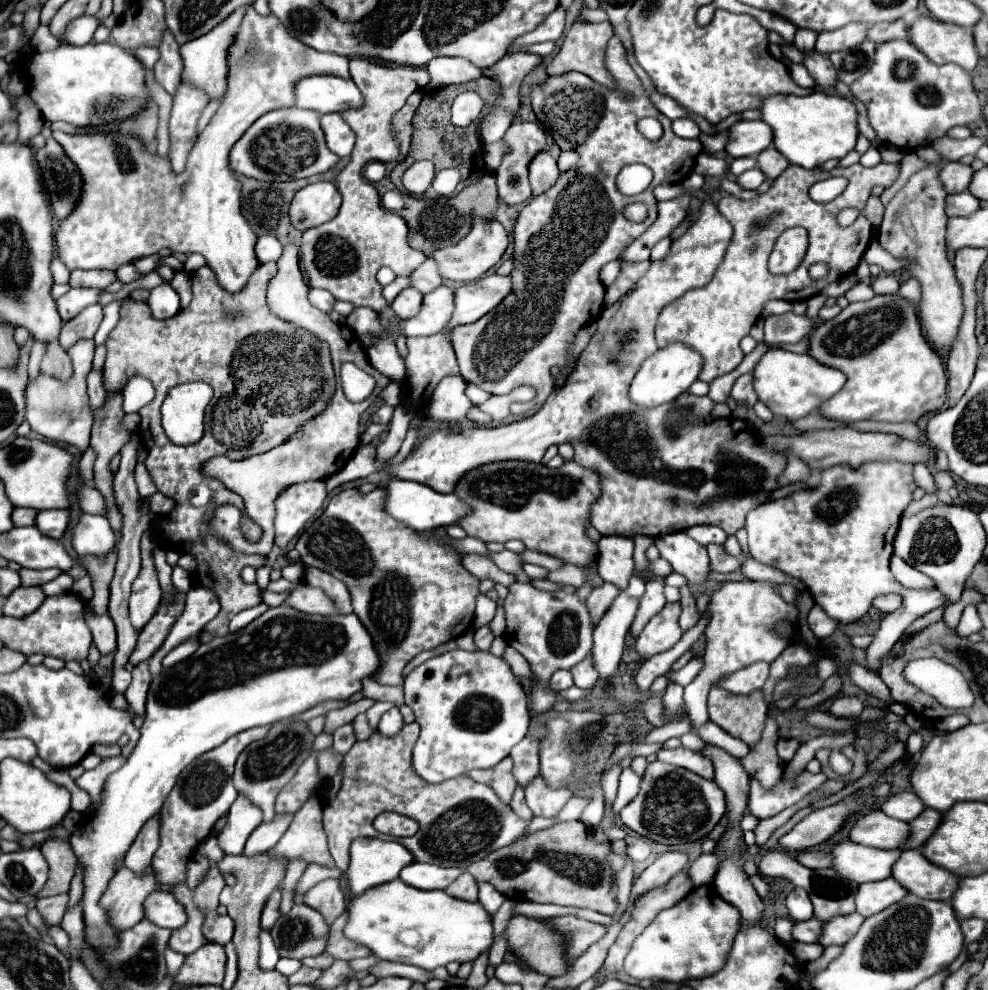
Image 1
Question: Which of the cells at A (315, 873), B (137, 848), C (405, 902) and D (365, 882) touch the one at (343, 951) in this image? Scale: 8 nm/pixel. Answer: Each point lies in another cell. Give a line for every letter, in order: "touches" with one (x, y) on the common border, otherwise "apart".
A: apart
B: apart
C: touches (352, 939)
D: apart

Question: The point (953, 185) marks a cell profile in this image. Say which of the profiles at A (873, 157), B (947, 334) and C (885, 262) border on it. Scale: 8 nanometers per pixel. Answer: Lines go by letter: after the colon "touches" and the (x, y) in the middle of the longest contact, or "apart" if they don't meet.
A: apart
B: touches (941, 180)
C: apart

